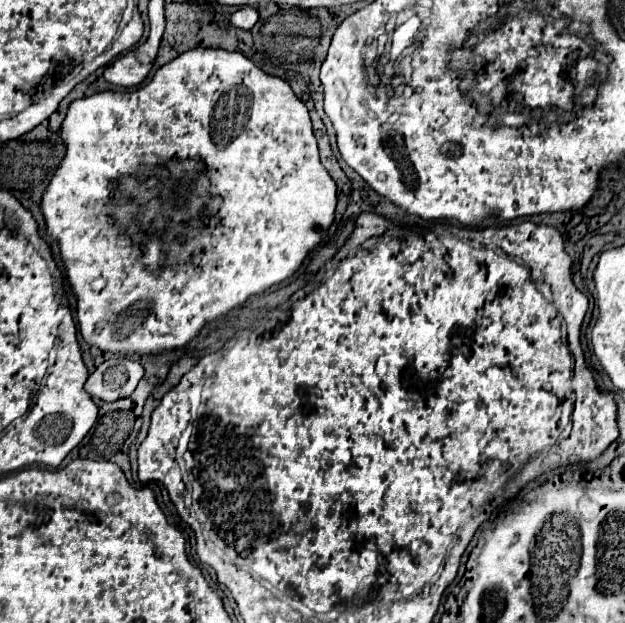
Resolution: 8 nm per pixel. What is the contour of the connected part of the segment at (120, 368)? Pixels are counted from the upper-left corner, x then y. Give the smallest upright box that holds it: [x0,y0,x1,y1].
[85,358,143,402]

